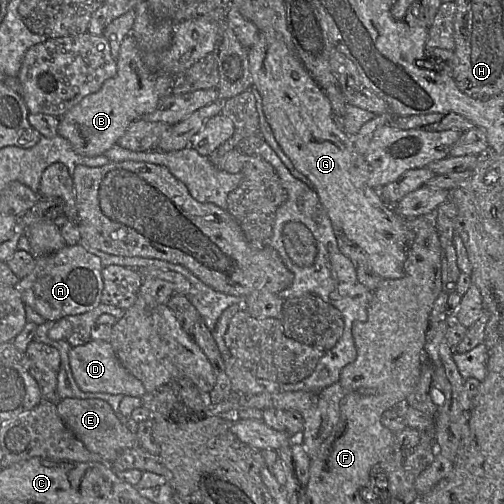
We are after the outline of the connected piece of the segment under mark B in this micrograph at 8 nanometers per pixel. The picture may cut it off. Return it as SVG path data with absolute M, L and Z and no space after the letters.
M130 34L121 43L116 63L114 77L107 79L97 92L84 97L59 118L57 135L68 140L83 156L104 155L117 144L132 122L153 112L161 97L165 96L158 93L156 73L146 67L140 48Z

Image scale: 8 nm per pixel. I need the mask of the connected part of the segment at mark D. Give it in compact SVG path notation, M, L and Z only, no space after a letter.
M89 340L80 346L70 348L69 366L75 383L83 392L107 393L138 398L146 393L143 384L120 364L108 341Z

